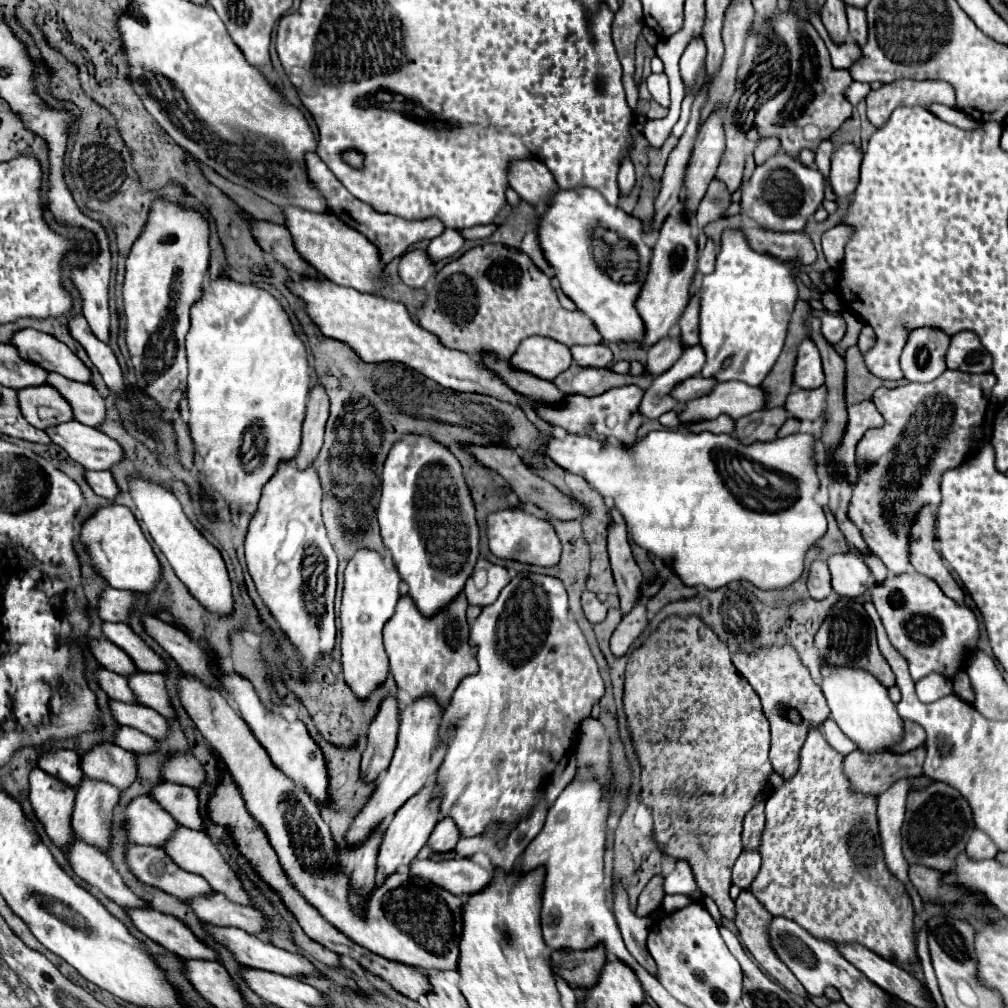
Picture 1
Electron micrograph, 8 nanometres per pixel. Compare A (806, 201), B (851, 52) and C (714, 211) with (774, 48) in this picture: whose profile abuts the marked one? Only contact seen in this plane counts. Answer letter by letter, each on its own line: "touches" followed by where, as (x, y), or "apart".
A: touches (789, 155)
B: touches (827, 47)
C: touches (724, 184)

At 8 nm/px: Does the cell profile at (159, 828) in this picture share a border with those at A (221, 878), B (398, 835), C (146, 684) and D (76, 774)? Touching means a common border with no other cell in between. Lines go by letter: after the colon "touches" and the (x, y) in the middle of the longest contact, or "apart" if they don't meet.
A: touches (173, 837)
B: apart
C: apart
D: apart

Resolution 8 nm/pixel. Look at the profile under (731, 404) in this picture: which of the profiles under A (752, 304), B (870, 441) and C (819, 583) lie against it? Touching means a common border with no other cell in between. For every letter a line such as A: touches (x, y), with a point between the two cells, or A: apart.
A: touches (741, 381)
B: apart
C: apart

